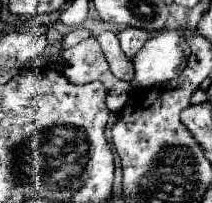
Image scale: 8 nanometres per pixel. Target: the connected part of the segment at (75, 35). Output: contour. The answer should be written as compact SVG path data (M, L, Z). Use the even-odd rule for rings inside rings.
M77 27L77 29L71 31L69 35L65 35L65 39L61 39L61 45L63 45L63 49L69 49L69 47L81 43L81 41L87 39L87 37L91 37L91 31L85 29L85 27Z

